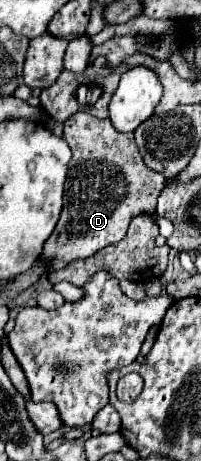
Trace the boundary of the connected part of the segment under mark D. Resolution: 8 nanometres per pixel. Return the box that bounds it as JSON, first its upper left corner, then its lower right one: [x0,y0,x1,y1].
[41,113,165,273]

